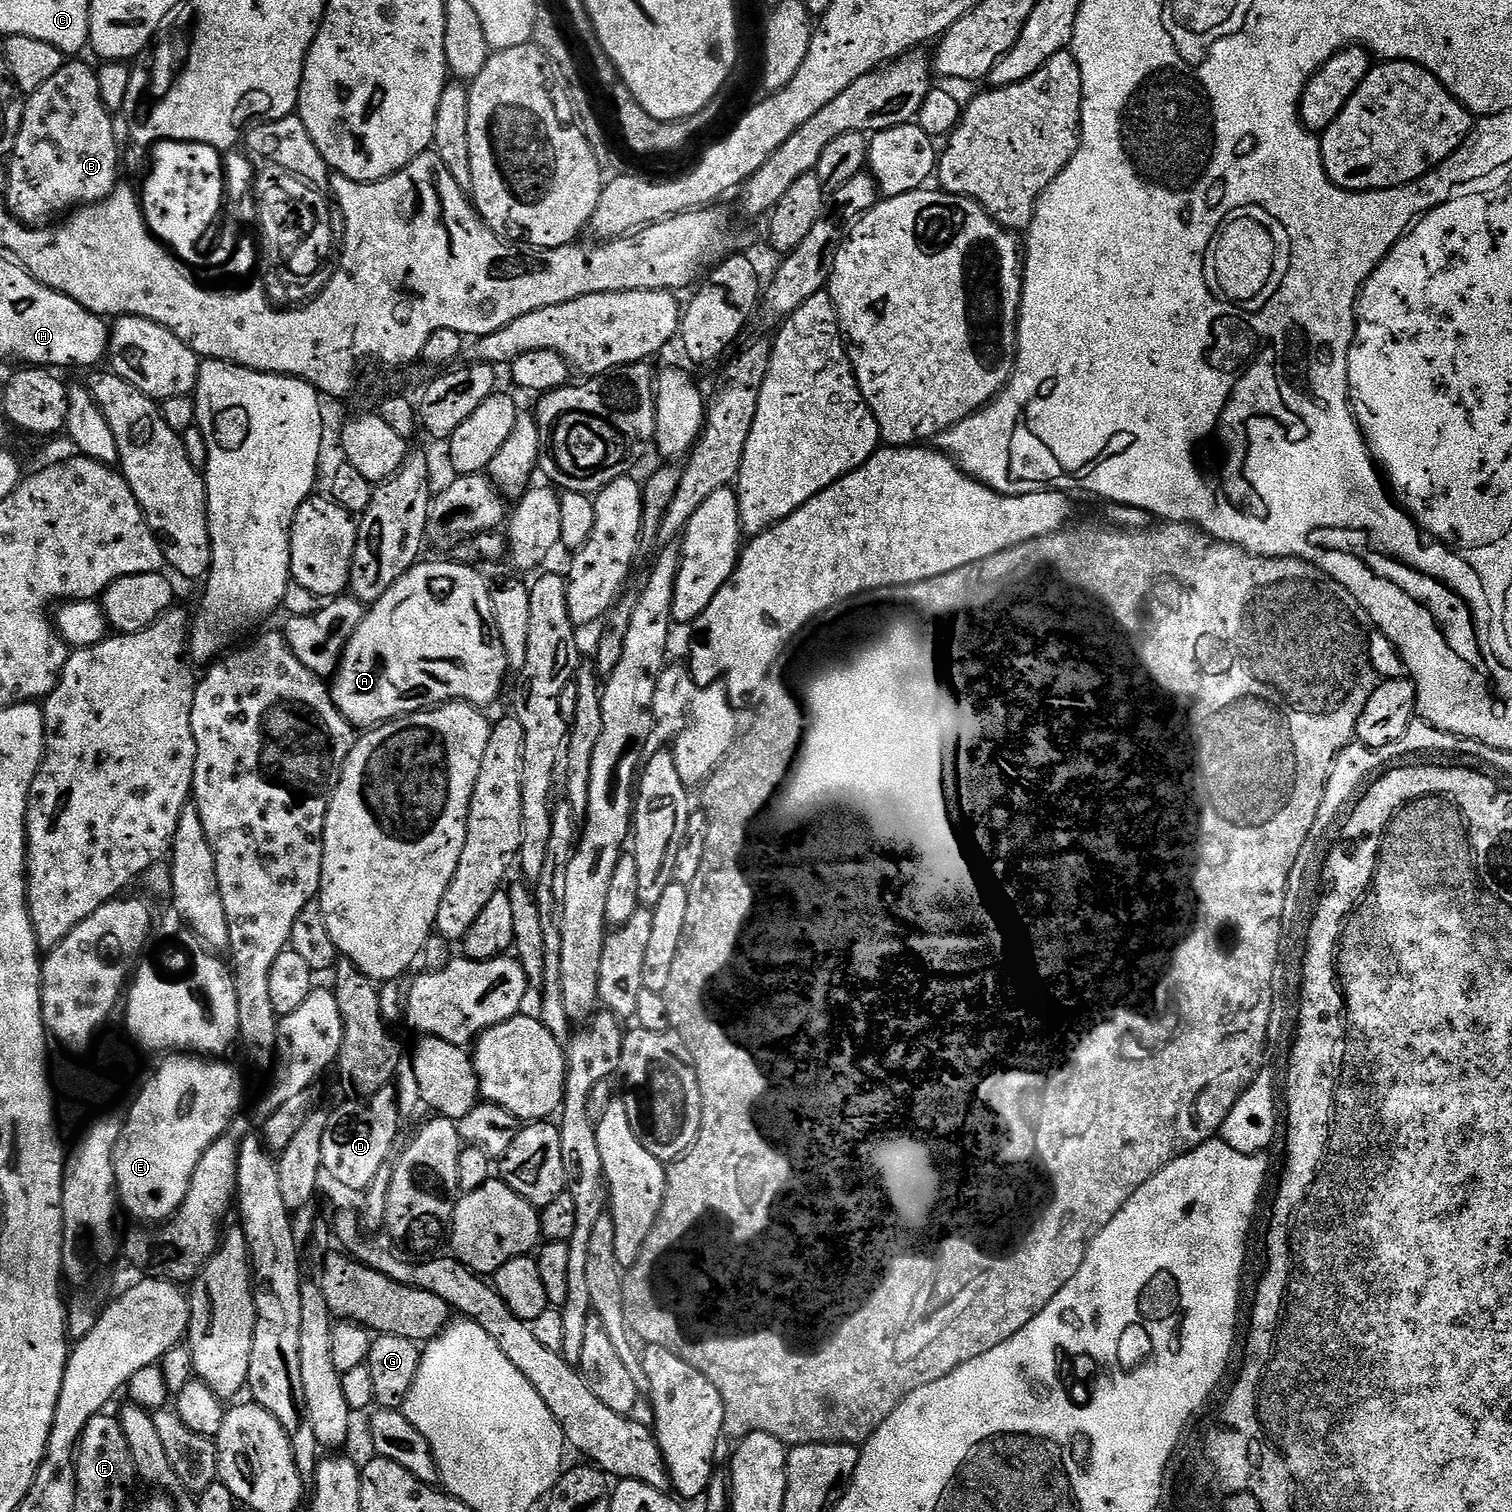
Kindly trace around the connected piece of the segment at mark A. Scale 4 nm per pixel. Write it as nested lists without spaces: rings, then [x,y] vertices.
[[[436,560],[433,564],[424,563],[418,562],[406,574],[402,574],[402,578],[398,578],[398,582],[394,582],[394,586],[390,586],[390,590],[386,590],[386,594],[382,594],[382,598],[378,598],[365,611],[358,630],[354,630],[354,634],[344,651],[344,656],[340,659],[340,667],[336,669],[336,675],[331,677],[330,691],[332,700],[338,706],[340,713],[357,730],[379,728],[381,724],[386,724],[390,720],[402,716],[411,716],[414,712],[427,712],[439,708],[441,704],[463,702],[465,704],[485,706],[484,704],[494,703],[499,698],[500,691],[504,688],[504,675],[509,675],[510,669],[506,658],[506,650],[502,646],[502,638],[498,634],[498,622],[494,622],[494,606],[490,602],[489,581],[484,581],[476,573],[477,569],[475,567],[459,562],[447,564],[444,560]]]

